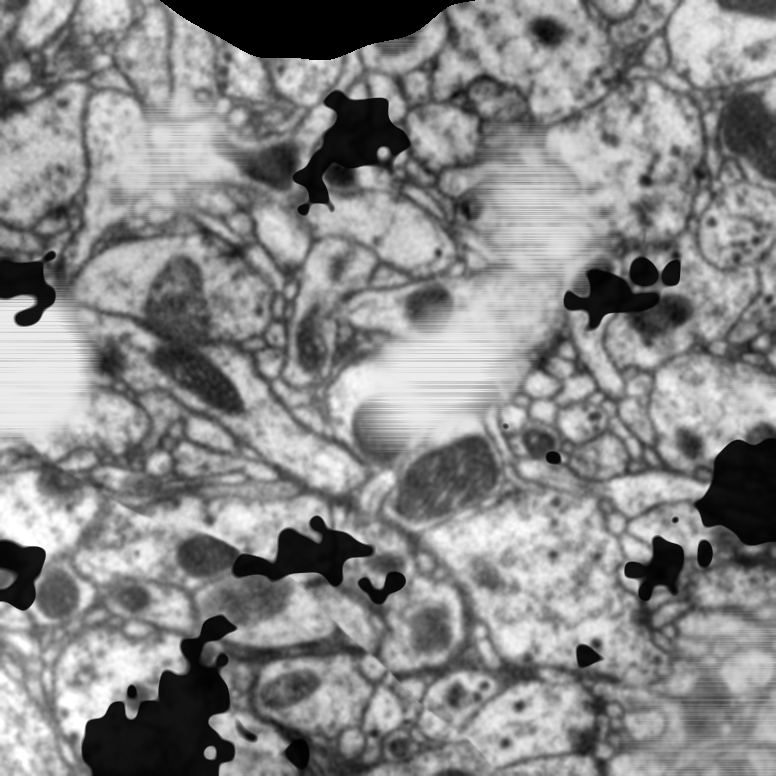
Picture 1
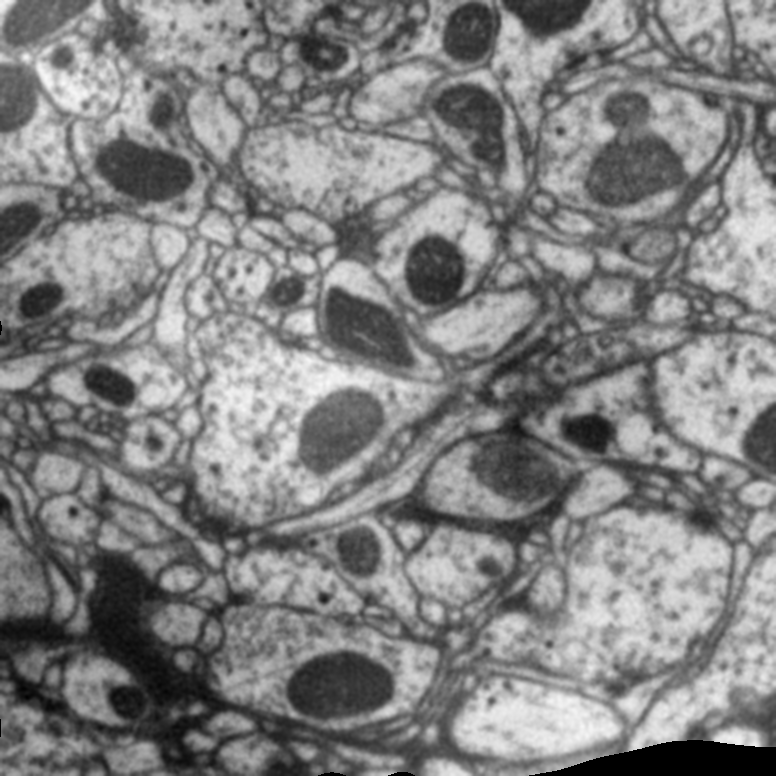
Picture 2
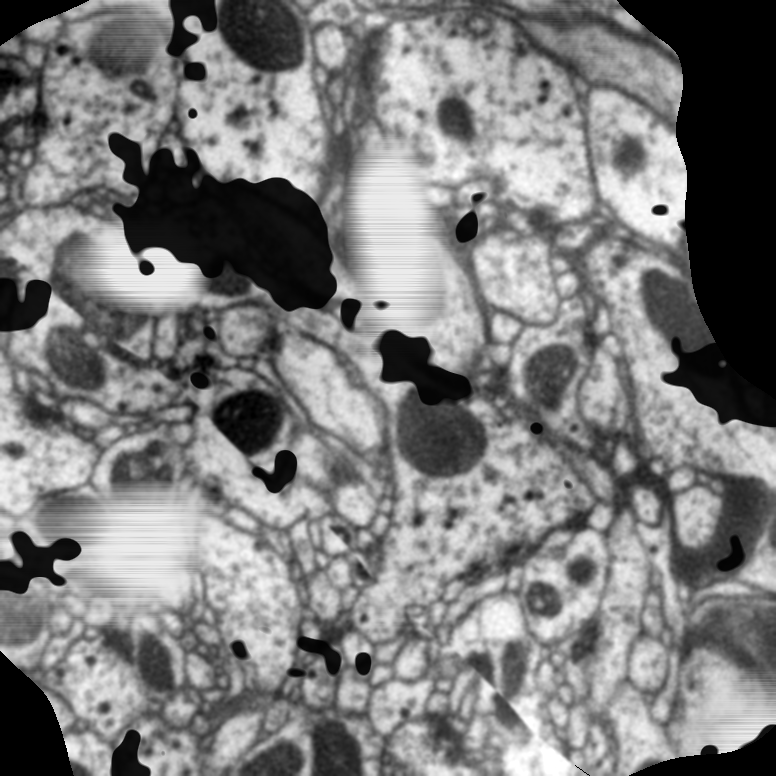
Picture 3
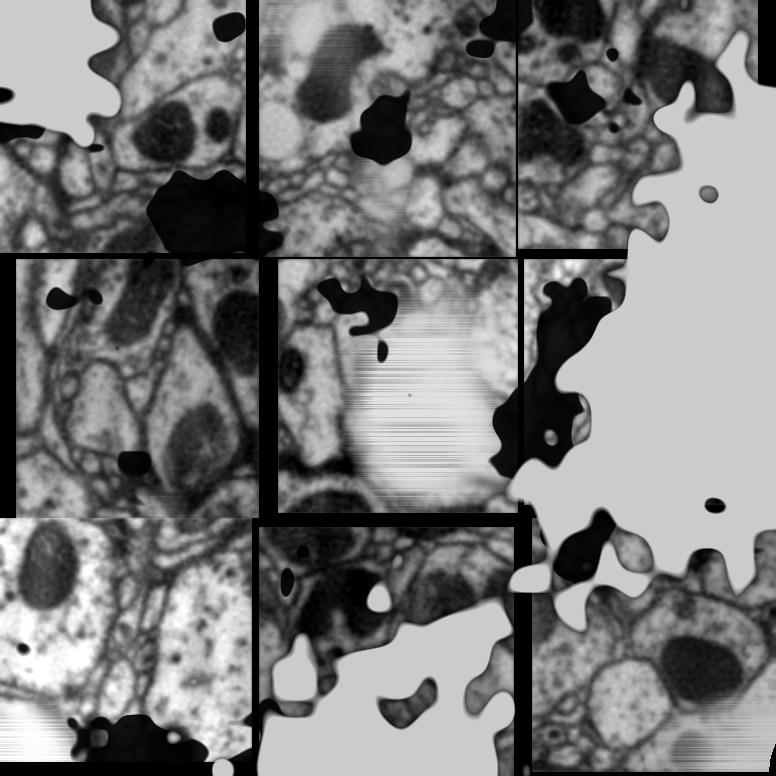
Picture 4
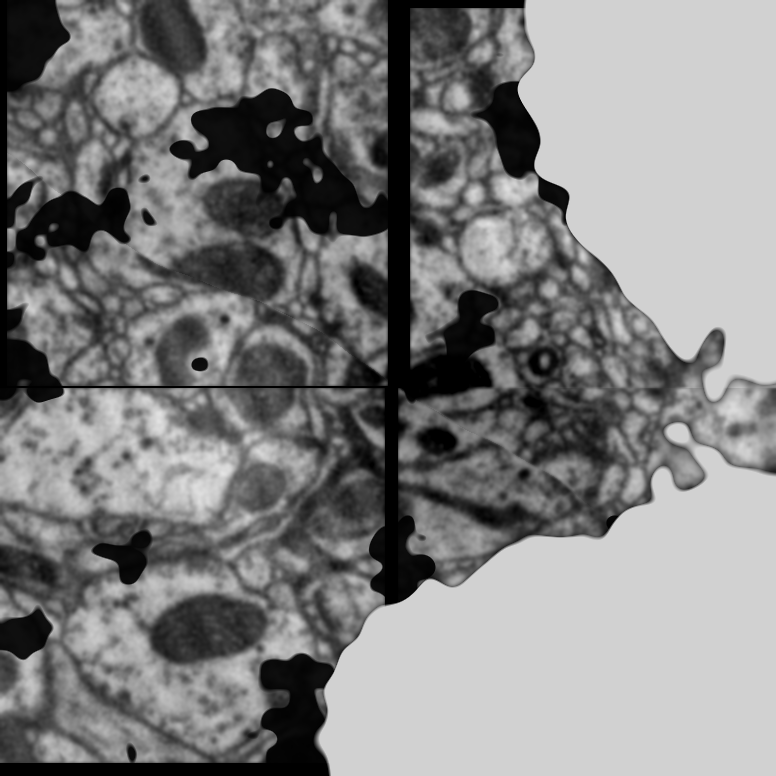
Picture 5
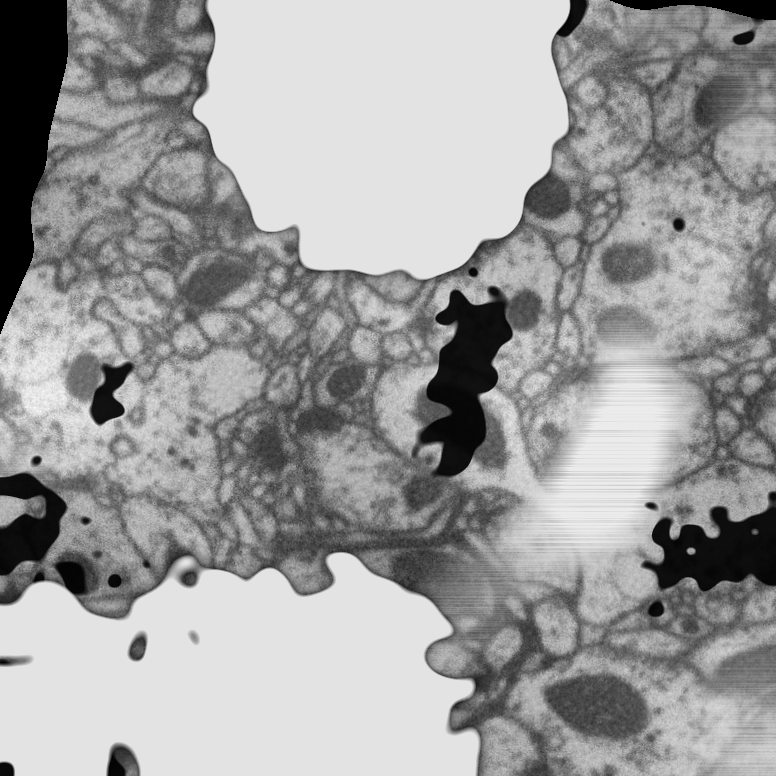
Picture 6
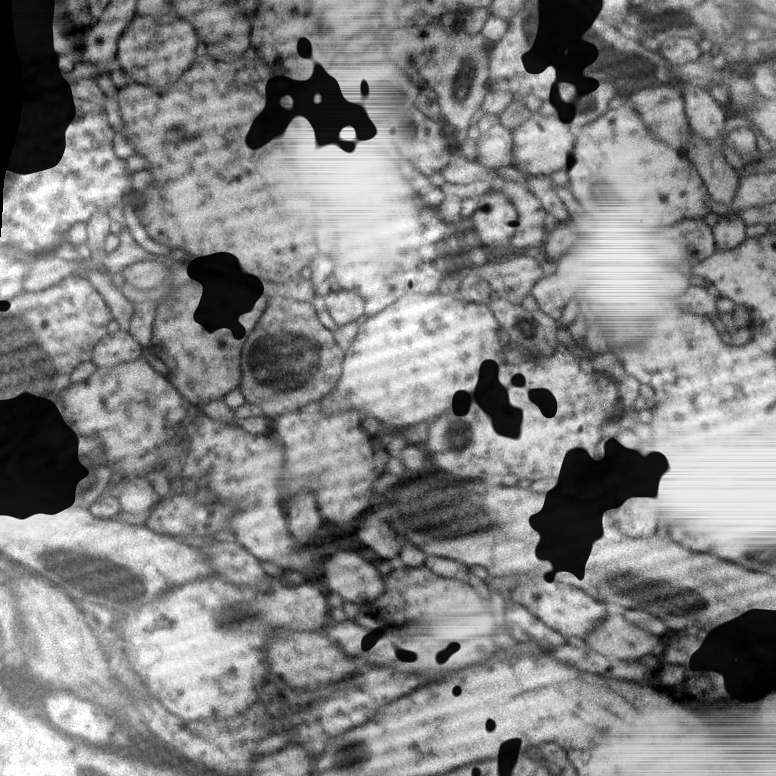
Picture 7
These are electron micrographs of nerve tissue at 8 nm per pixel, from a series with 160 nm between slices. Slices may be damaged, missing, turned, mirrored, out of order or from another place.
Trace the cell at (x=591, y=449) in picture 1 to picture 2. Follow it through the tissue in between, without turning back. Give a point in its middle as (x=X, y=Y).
(x=205, y=299)

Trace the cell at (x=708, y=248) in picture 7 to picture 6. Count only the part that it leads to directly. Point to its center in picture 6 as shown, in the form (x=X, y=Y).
(x=215, y=279)

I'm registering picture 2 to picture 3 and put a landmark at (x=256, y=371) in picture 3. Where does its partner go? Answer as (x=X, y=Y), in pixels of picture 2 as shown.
(x=479, y=285)

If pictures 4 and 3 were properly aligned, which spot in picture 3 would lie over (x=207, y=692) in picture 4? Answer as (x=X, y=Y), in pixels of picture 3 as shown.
(x=261, y=104)

